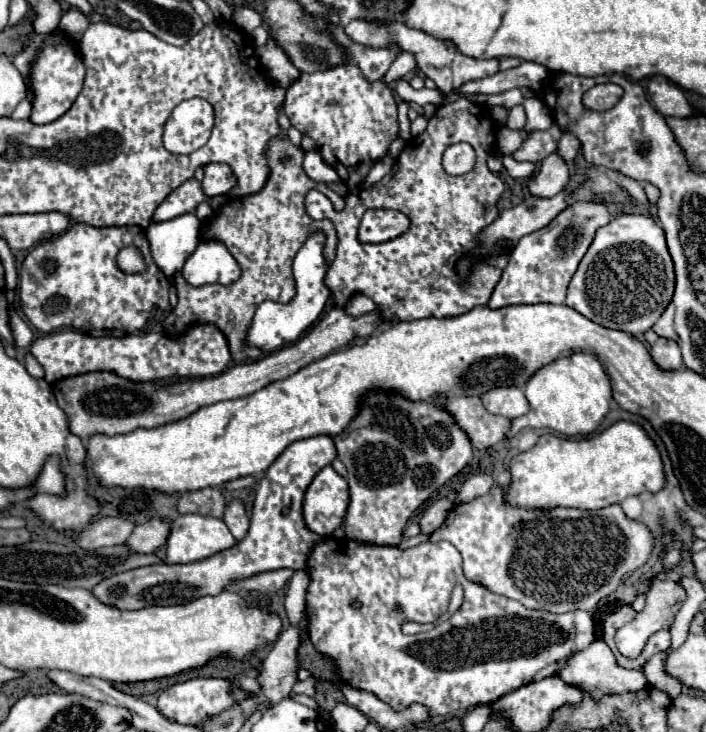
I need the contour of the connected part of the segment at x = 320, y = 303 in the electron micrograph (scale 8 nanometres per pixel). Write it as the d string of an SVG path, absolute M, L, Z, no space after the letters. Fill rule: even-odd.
M322 231L312 233L306 243L300 247L298 255L294 257L294 275L296 275L296 297L290 303L262 303L258 305L254 319L248 327L248 335L246 335L246 343L250 347L258 347L262 351L276 351L282 349L290 343L294 343L322 313L328 297L330 297L330 289L324 283L328 265L324 261L324 243L326 243L326 235Z

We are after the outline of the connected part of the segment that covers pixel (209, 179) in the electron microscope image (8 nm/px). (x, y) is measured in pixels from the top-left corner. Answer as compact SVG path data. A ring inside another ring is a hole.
M210 163L204 167L204 179L202 179L202 191L208 197L226 195L236 185L236 177L228 165L222 163Z

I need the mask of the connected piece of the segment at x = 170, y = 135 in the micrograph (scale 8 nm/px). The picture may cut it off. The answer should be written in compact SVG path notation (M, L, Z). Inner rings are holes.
M204 99L182 101L166 121L164 147L170 153L192 153L200 149L212 131L214 111Z

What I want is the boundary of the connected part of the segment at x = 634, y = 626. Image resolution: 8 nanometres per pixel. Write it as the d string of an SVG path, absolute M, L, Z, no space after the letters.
M654 579L646 595L644 611L640 611L632 623L624 625L616 633L614 641L618 651L630 659L638 657L654 631L670 629L684 599L686 591L678 583Z

